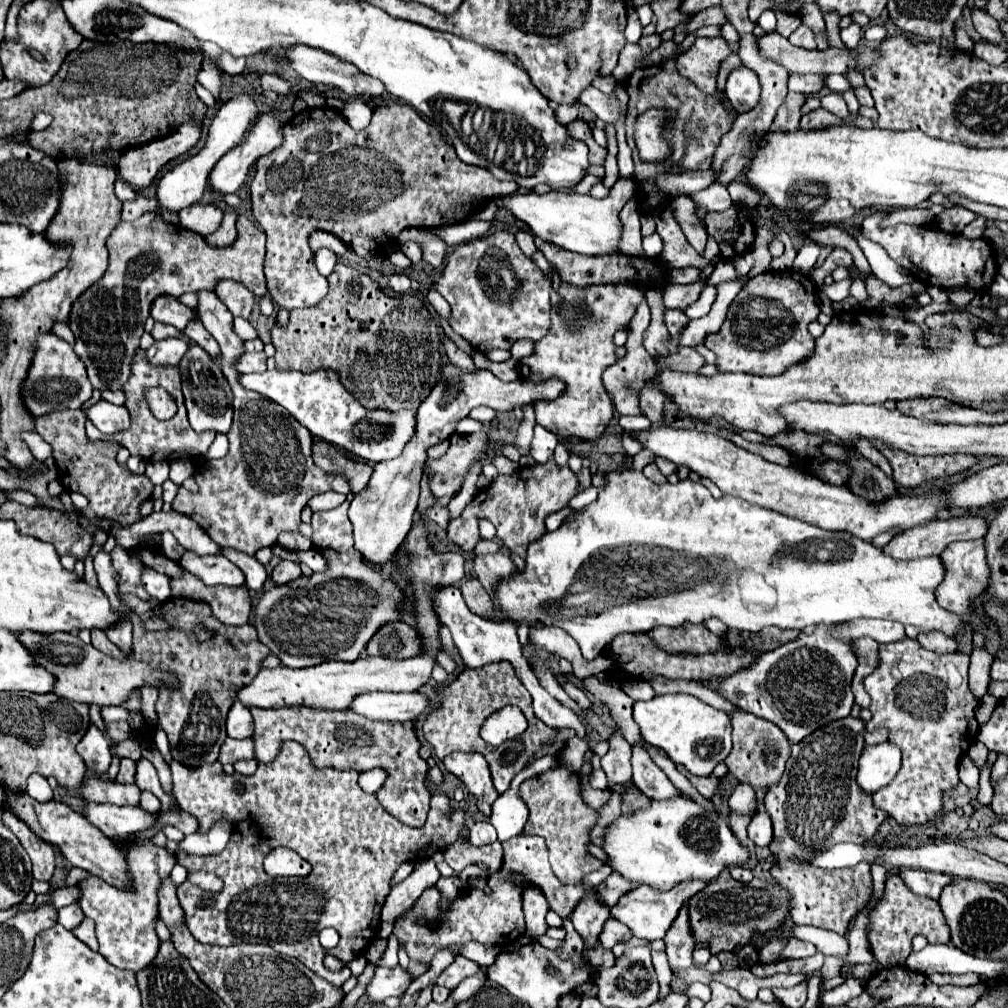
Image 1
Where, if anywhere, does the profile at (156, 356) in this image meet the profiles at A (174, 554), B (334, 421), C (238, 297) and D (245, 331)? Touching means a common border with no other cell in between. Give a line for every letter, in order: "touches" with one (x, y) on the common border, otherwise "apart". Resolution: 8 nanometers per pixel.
A: apart
B: apart
C: apart
D: apart

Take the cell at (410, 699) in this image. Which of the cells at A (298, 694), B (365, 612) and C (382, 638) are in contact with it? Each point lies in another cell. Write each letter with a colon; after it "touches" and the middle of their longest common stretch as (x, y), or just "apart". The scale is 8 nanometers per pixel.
A: touches (383, 691)
B: apart
C: apart

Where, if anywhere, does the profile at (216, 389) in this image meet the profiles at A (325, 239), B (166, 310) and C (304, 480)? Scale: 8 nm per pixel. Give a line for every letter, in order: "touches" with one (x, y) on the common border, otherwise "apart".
A: apart
B: apart
C: touches (231, 394)

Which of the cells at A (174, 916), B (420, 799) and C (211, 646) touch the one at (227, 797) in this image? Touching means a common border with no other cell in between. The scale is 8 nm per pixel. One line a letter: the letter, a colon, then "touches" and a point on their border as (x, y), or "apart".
A: touches (180, 905)
B: touches (309, 757)
C: touches (193, 767)

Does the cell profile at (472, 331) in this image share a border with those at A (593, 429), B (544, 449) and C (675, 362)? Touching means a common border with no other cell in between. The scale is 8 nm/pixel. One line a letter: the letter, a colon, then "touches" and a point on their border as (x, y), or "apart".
A: touches (549, 325)
B: apart
C: apart

